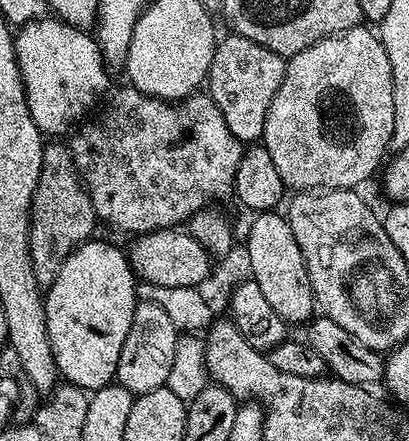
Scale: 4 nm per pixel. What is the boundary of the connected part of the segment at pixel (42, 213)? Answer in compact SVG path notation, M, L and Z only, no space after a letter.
M46 143L43 166L29 211L29 253L38 284L53 284L63 262L67 262L70 254L94 235L93 227L98 227L98 224L89 192L77 174L77 167L73 165L68 143Z

